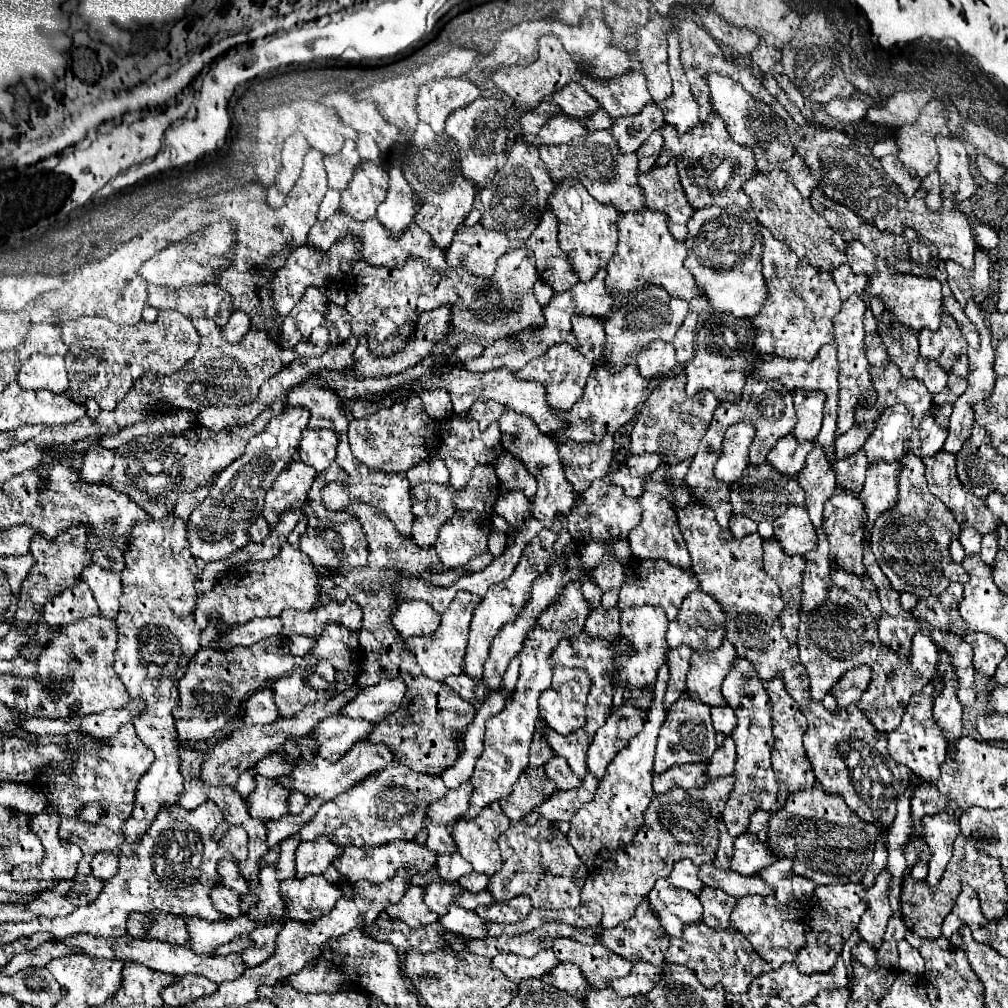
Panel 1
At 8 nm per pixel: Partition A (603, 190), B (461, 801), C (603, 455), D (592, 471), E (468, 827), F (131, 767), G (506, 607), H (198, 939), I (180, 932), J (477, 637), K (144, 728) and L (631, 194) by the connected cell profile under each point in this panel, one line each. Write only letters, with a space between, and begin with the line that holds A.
A L
B
C D
E
F
G J
H
I
K

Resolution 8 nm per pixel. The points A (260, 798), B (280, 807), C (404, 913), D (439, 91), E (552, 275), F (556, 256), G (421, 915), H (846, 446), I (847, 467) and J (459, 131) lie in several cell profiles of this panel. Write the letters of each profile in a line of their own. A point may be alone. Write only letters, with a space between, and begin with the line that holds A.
A B
C G
D
E F
H
I
J

